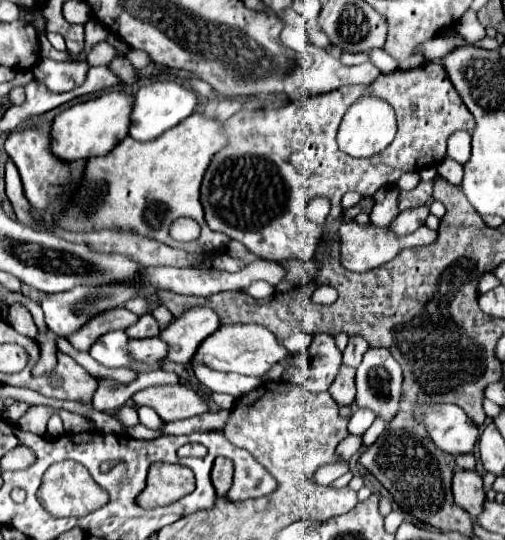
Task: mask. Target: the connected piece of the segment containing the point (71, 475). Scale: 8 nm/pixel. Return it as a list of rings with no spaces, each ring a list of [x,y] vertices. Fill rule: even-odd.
[[[64,461],[64,463],[52,465],[44,473],[42,485],[38,489],[38,501],[54,517],[70,517],[70,515],[82,517],[82,515],[88,515],[88,513],[96,511],[98,507],[106,505],[106,493],[92,481],[90,473],[82,465],[78,465],[74,461]]]

